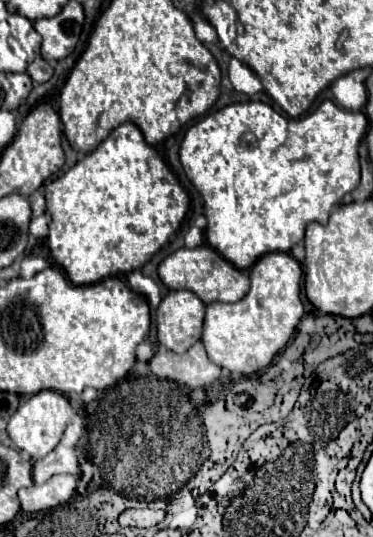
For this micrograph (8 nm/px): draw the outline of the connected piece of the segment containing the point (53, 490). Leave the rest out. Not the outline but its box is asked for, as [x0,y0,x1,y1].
[19,475,77,513]

